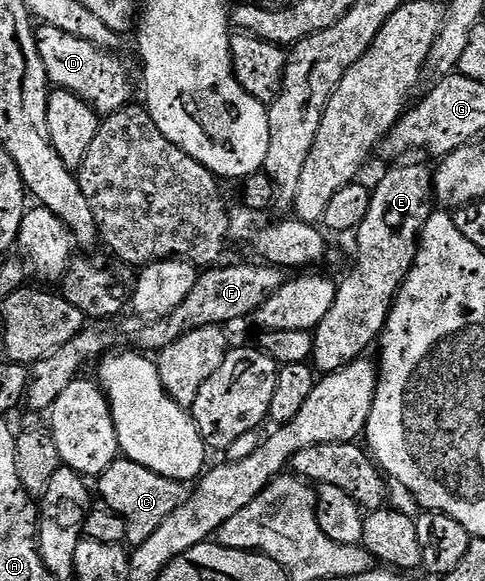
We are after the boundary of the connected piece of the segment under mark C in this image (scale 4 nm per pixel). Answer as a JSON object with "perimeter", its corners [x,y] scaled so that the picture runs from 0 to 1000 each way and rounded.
{"perimeter":[[[258,785],[237,788],[214,814],[200,818],[198,830],[210,849],[208,862],[256,895],[260,933],[270,941],[297,936],[297,929],[305,929],[305,923],[313,923],[313,916],[322,916],[322,909],[330,909],[330,902],[338,902],[338,895],[346,895],[346,888],[355,888],[355,881],[363,881],[363,874],[371,874],[388,855],[377,831],[330,819],[297,806],[297,799],[280,799]]]}

